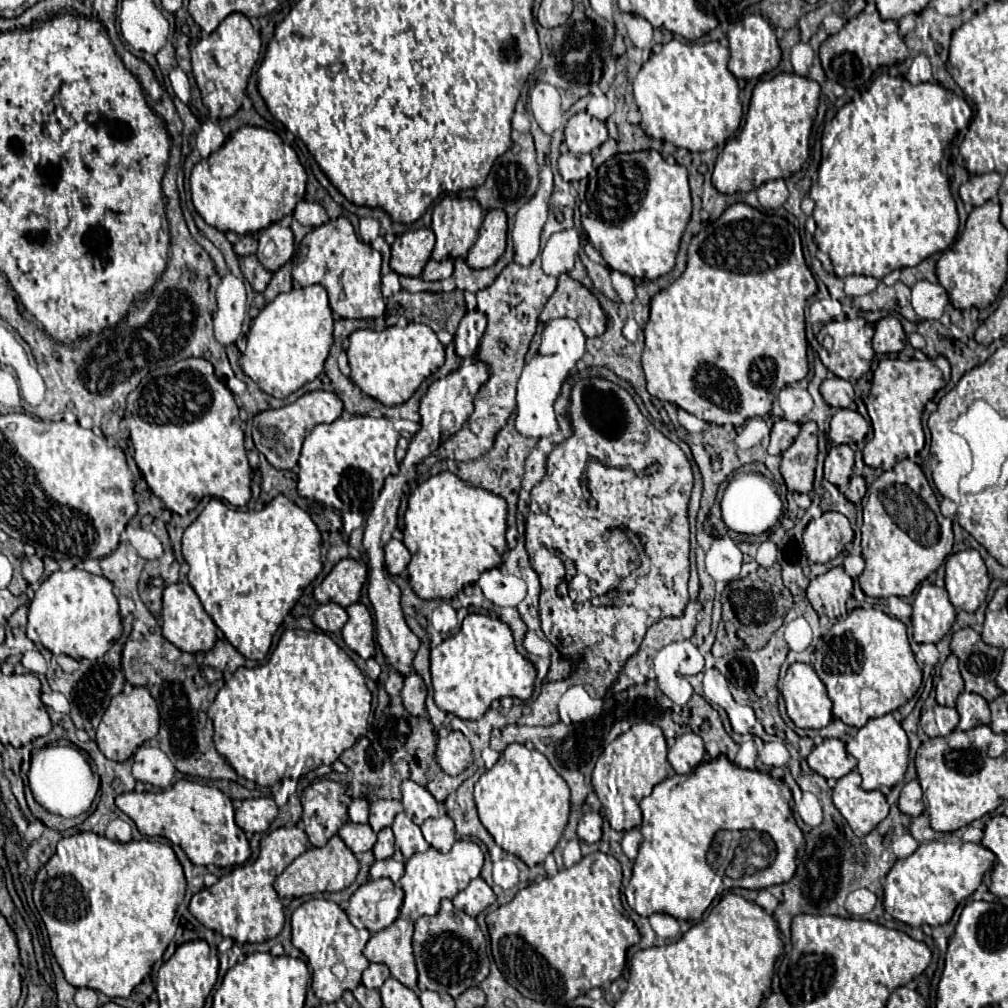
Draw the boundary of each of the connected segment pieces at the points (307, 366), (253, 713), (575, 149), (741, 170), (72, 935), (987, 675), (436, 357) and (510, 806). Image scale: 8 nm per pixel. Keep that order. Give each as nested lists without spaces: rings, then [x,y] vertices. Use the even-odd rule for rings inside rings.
[[[322,285],[294,287],[270,301],[252,321],[248,331],[248,347],[242,355],[242,371],[260,391],[286,399],[304,383],[314,381],[324,367],[332,345],[332,309]]]
[[[292,629],[292,631],[286,631],[286,633],[280,637],[278,647],[274,649],[274,653],[270,655],[270,659],[268,659],[264,665],[258,665],[258,667],[254,667],[254,669],[240,667],[240,669],[224,683],[224,687],[218,691],[214,703],[212,703],[210,709],[208,709],[208,717],[210,717],[212,723],[214,723],[214,745],[216,745],[216,751],[232,765],[232,769],[234,769],[240,777],[246,777],[248,781],[254,781],[254,783],[258,783],[258,785],[266,785],[266,787],[268,787],[268,785],[274,785],[274,783],[278,783],[278,781],[282,781],[282,779],[300,779],[302,775],[314,771],[314,769],[320,767],[320,765],[332,765],[346,749],[350,749],[350,745],[356,743],[358,737],[362,737],[368,732],[370,701],[372,701],[372,695],[370,695],[368,687],[366,687],[364,675],[360,673],[360,669],[356,667],[356,663],[346,655],[344,649],[340,649],[340,647],[338,647],[328,635],[324,635],[324,633]]]
[[[580,111],[568,119],[564,137],[572,153],[590,153],[608,139],[608,129],[596,117]]]
[[[780,73],[754,87],[742,131],[720,151],[712,183],[720,193],[754,191],[766,181],[786,179],[808,160],[808,139],[820,101],[820,85],[794,73]]]
[[[79,831],[72,835],[72,837],[64,837],[58,841],[56,853],[50,857],[50,861],[38,871],[36,881],[34,881],[34,905],[46,925],[48,937],[50,937],[50,949],[58,961],[58,965],[64,971],[64,977],[70,985],[74,987],[88,987],[94,991],[100,991],[108,997],[128,997],[132,993],[132,989],[136,985],[140,985],[140,981],[152,971],[152,965],[156,961],[162,959],[166,945],[172,941],[174,937],[174,915],[178,905],[184,899],[184,891],[186,891],[186,879],[182,873],[182,865],[178,863],[172,847],[168,843],[160,843],[160,841],[130,841],[130,843],[114,843],[108,841],[102,835],[96,835],[93,832]]]
[[[964,627],[952,635],[950,649],[960,661],[966,691],[980,695],[986,701],[1002,695],[1002,691],[996,687],[996,675],[1002,661],[1000,649],[986,645],[970,627]]]
[[[408,323],[406,327],[394,325],[384,331],[358,329],[348,337],[346,353],[352,369],[350,379],[362,389],[362,393],[386,407],[408,401],[418,385],[444,365],[444,345],[438,341],[436,333],[422,323]]]
[[[512,743],[504,749],[492,769],[474,787],[478,817],[494,841],[508,853],[520,857],[528,867],[544,863],[560,841],[570,813],[570,789],[552,769],[548,759],[526,745]]]

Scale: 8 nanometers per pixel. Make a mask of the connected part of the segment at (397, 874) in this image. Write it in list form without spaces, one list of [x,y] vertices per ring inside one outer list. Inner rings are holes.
[[[392,857],[390,859],[384,859],[384,861],[376,861],[370,867],[370,879],[388,877],[388,879],[392,879],[396,883],[402,875],[404,875],[404,863],[398,863]]]

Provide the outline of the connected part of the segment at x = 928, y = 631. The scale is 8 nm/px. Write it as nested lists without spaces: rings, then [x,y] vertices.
[[[922,583],[912,603],[912,629],[914,641],[938,643],[952,627],[956,611],[948,601],[946,589],[932,583]]]

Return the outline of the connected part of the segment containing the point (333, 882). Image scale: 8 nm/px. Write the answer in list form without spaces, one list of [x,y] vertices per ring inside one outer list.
[[[334,835],[324,847],[320,847],[320,849],[312,847],[306,853],[302,853],[300,857],[296,857],[284,869],[284,873],[274,881],[274,889],[276,889],[278,897],[286,897],[286,899],[314,895],[314,893],[336,893],[336,891],[350,887],[354,883],[356,875],[358,875],[358,861],[356,861],[354,853],[344,845],[344,841],[338,835]]]

